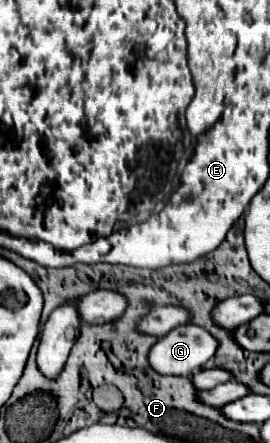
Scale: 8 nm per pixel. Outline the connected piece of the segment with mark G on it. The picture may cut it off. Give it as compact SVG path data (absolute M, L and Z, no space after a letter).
M193 323L179 325L165 337L159 337L149 351L149 365L159 375L187 377L201 369L217 349L217 341Z

